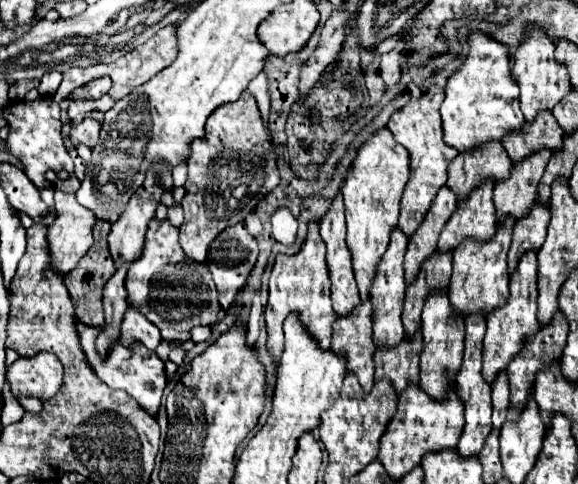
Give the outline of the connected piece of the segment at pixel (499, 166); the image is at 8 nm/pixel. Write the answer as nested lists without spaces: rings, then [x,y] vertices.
[[[492,141],[474,149],[472,153],[458,155],[448,167],[448,183],[454,193],[458,193],[458,201],[478,185],[478,181],[486,181],[486,177],[494,177],[494,183],[502,181],[506,173],[510,173],[510,159],[500,141]]]

